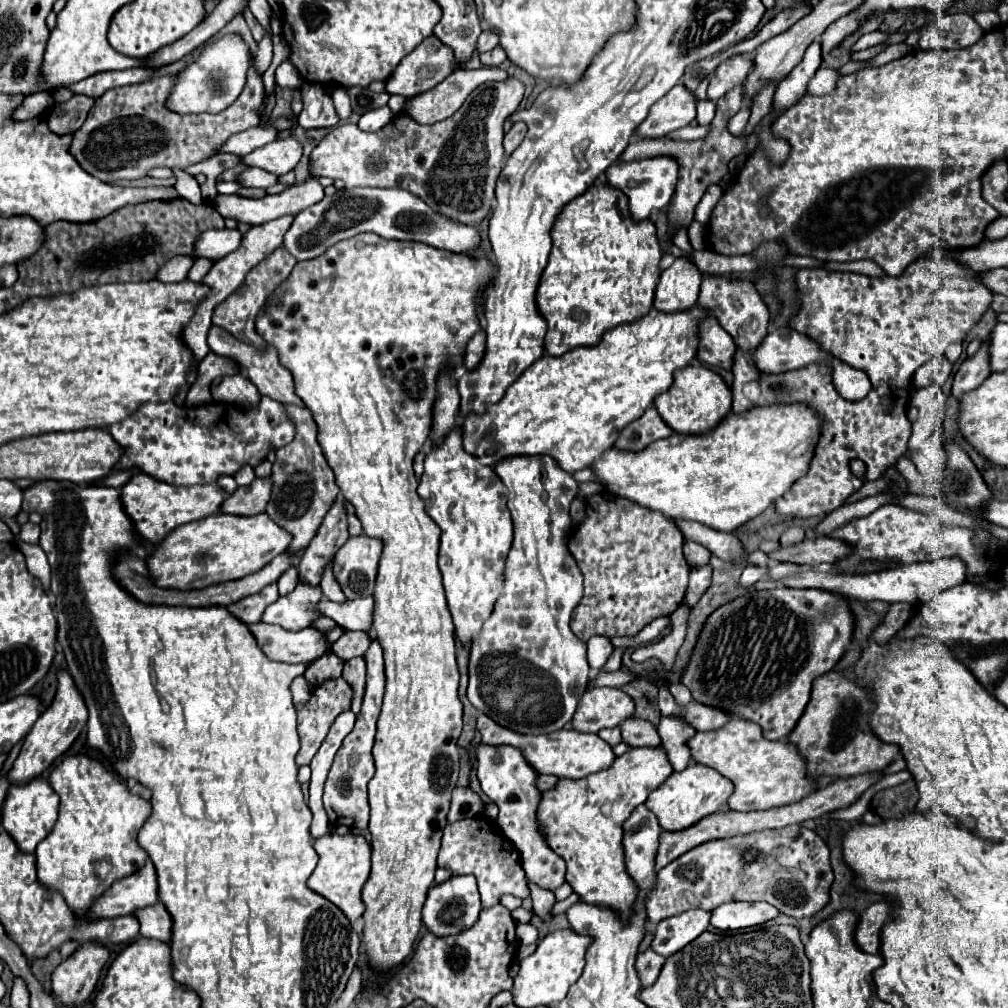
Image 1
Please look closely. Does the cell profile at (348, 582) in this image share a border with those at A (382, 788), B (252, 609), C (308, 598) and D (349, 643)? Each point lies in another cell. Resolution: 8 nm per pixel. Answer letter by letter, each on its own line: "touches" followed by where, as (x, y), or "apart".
A: touches (379, 558)
B: apart
C: apart
D: apart

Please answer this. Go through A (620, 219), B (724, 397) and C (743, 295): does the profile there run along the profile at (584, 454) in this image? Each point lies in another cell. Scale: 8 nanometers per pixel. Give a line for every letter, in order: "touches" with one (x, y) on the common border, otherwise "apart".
A: touches (601, 337)
B: touches (672, 380)
C: touches (704, 308)

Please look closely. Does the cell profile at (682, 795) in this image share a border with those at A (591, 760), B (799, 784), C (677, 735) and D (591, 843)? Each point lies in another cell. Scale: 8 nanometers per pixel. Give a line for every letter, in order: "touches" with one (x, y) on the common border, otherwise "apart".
A: apart
B: touches (722, 775)
C: touches (683, 769)
D: touches (656, 788)

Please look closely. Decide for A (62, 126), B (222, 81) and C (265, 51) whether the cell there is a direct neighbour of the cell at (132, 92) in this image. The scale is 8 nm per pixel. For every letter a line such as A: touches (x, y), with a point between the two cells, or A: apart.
A: touches (86, 117)
B: touches (203, 112)
C: touches (256, 70)

